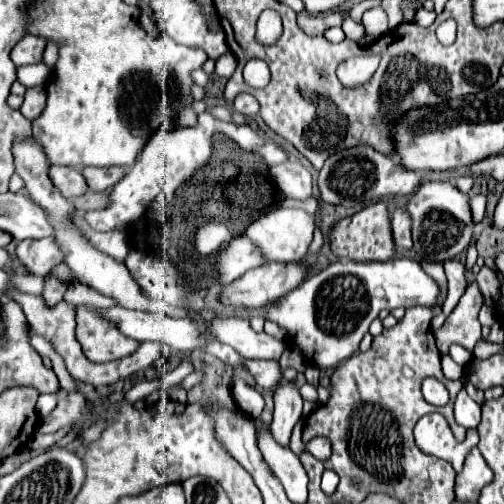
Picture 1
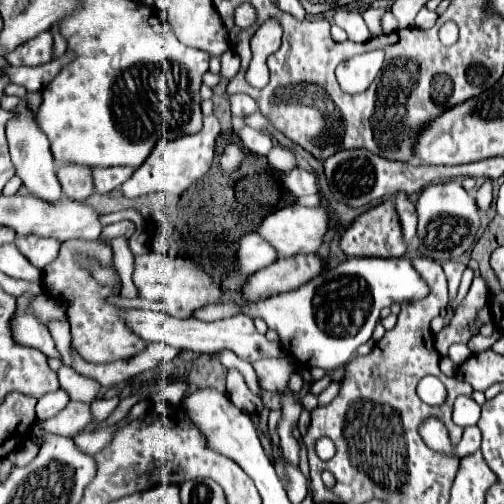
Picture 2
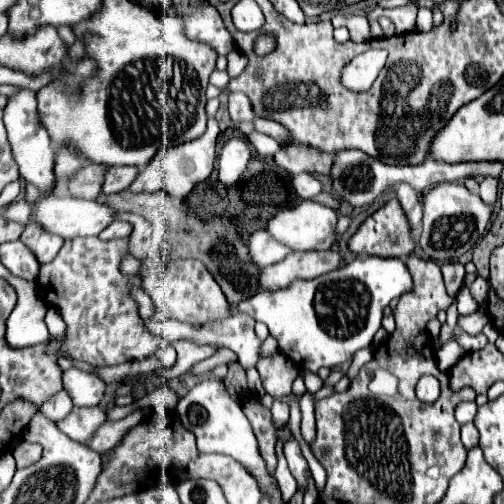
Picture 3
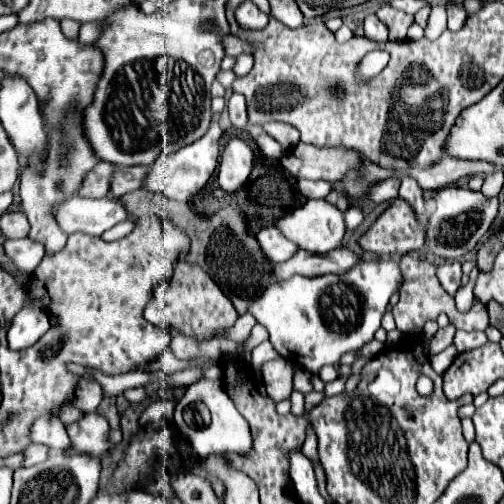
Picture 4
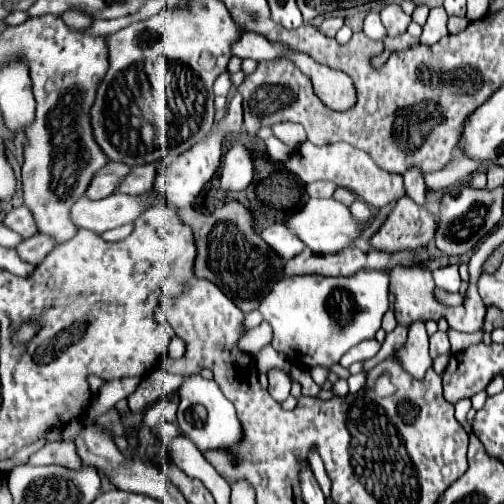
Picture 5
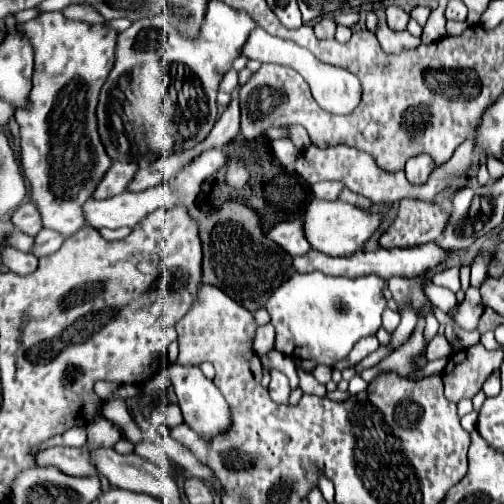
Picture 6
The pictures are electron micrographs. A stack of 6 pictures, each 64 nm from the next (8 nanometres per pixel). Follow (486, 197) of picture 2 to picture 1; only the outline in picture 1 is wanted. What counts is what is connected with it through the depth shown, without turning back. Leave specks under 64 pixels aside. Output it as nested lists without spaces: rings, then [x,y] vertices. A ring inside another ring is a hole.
[[[476,194],[470,198],[470,204],[472,204],[472,214],[474,214],[474,220],[480,222],[484,212],[486,212],[486,194]]]

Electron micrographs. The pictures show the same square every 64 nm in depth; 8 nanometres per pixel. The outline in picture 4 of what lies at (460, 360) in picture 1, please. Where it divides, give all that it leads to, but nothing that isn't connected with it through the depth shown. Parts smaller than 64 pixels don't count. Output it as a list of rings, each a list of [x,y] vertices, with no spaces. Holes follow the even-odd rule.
[[[448,346],[446,350],[442,350],[440,354],[436,354],[436,356],[430,356],[430,364],[432,364],[432,368],[434,368],[434,372],[436,374],[444,374],[446,372],[446,368],[452,364],[452,360],[454,360],[454,356],[456,356],[458,352],[456,352],[456,348],[454,346]]]

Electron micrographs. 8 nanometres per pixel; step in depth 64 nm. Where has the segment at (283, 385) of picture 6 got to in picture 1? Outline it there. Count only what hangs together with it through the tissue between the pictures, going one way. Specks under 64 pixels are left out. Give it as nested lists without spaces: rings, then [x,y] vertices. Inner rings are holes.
[[[248,360],[246,364],[260,388],[270,390],[282,384],[282,368],[276,360]]]

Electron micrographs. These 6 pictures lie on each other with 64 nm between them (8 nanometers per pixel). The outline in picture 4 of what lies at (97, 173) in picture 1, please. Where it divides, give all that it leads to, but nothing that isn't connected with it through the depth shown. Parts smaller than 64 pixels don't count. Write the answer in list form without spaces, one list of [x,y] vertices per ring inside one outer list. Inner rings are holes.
[[[130,166],[130,168],[120,168],[120,172],[112,178],[112,188],[110,188],[110,196],[124,196],[128,192],[140,190],[144,186],[144,178],[148,176],[146,168],[140,166]]]

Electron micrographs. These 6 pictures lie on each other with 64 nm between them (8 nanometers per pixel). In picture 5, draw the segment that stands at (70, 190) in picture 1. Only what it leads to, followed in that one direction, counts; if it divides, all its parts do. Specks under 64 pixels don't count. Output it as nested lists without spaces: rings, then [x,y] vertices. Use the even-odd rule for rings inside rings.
[[[108,162],[100,172],[98,176],[92,180],[92,186],[88,188],[86,196],[92,198],[92,200],[100,200],[100,198],[106,198],[110,194],[116,192],[118,184],[128,176],[130,172],[130,166],[126,164],[116,164],[116,162]]]

